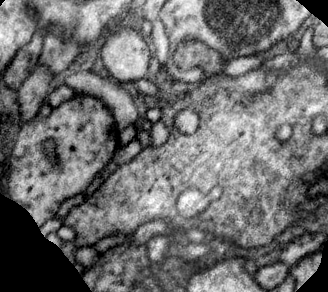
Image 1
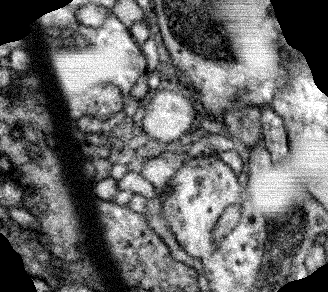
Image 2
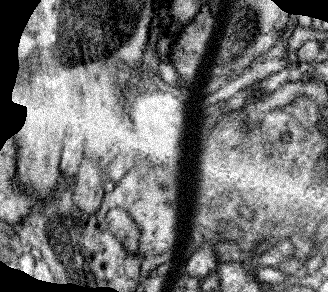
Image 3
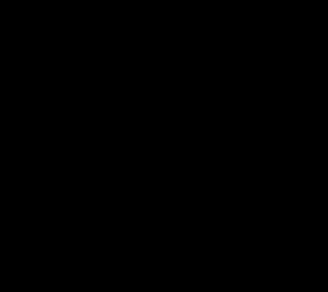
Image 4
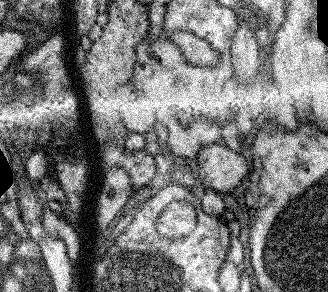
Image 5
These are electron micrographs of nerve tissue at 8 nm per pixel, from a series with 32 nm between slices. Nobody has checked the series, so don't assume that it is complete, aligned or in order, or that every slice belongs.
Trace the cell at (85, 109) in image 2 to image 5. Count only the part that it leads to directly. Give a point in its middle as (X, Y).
(177, 222)

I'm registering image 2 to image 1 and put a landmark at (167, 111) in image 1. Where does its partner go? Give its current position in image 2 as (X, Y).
(105, 166)

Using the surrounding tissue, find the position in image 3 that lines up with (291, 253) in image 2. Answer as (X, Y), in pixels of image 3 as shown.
(64, 263)

